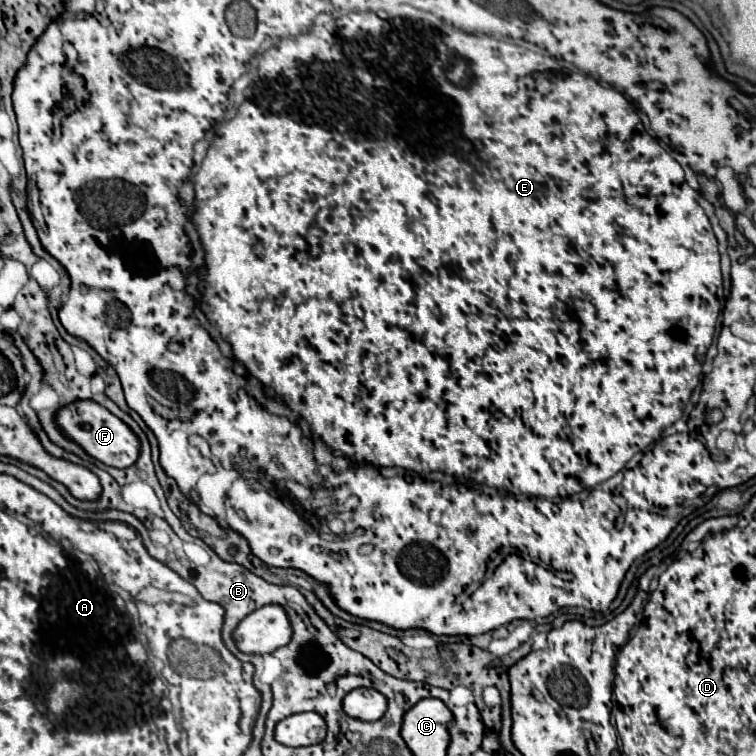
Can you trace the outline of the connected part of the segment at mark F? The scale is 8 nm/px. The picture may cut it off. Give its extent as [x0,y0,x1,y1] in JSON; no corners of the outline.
[57,400,141,468]

